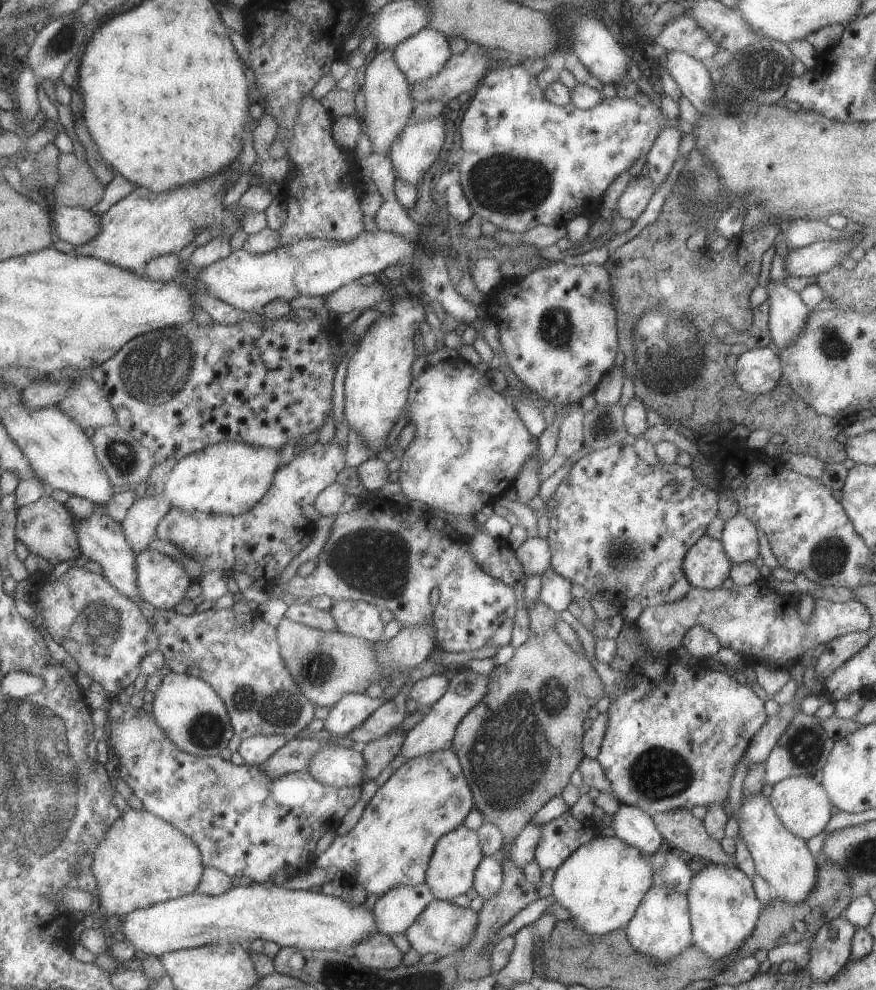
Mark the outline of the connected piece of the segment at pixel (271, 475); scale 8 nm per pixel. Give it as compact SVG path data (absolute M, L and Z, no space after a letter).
M226 441L183 458L169 474L163 494L180 511L203 511L219 516L243 515L252 511L268 495L277 472L288 454L248 443Z

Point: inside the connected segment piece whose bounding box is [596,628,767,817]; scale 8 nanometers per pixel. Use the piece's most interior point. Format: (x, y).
(672, 740)

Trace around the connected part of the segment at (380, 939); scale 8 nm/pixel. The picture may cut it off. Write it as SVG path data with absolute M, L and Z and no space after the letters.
M376 933L353 949L364 966L379 971L397 969L403 965L403 952L392 942L391 937L382 933Z

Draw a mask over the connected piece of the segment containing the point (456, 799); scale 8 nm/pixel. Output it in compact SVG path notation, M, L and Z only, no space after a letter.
M453 749L409 759L378 789L355 827L347 834L336 837L332 845L318 856L315 866L341 870L343 885L347 890L352 885L361 885L367 895L381 896L402 885L415 887L424 884L437 844L443 836L464 824L474 809L476 805L470 783L464 774L460 757Z

